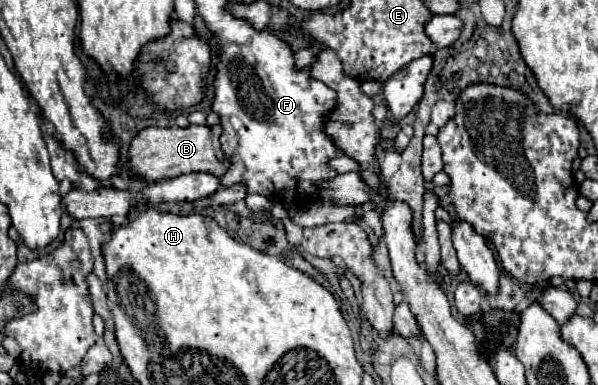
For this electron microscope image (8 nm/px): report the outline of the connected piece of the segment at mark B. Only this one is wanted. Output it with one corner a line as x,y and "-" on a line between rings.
190,125
186,129
180,127
146,127
142,129
130,145
130,165
132,171
144,177
146,181
170,179
194,171
214,173
222,177
230,169
230,157
220,147
222,125

